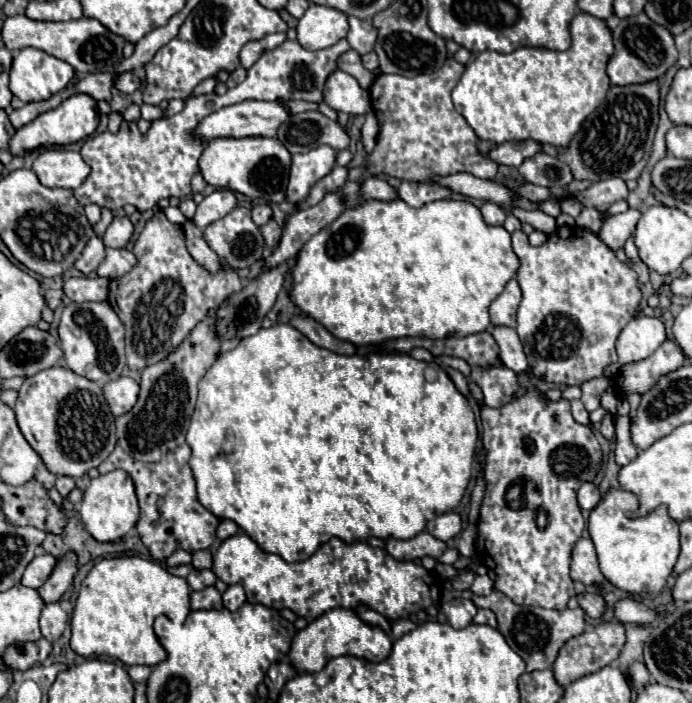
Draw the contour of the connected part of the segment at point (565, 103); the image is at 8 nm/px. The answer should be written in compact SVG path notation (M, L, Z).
M578 12L570 32L572 46L564 52L518 48L510 54L498 54L486 50L466 66L452 100L478 138L494 144L528 138L560 148L570 144L582 122L608 92L606 64L614 56L612 34L604 20Z

